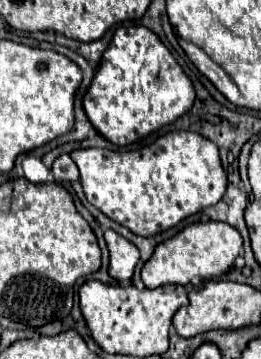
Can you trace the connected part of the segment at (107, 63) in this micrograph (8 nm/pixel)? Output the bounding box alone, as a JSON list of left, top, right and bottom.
[83,26,195,146]

